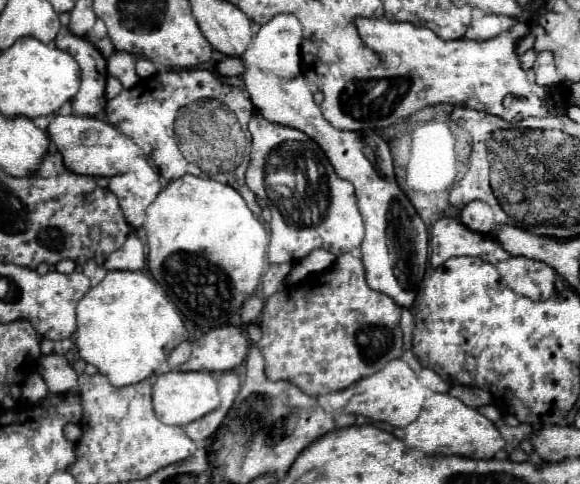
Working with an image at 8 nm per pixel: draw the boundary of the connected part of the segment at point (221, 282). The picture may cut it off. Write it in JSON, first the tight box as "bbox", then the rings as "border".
{"bbox":[145,174,269,330],"border":[[[185,174],[169,182],[147,208],[145,230],[149,246],[147,270],[165,288],[179,312],[205,330],[229,326],[245,298],[257,290],[265,270],[269,268],[269,234],[265,224],[247,208],[239,192],[235,192],[229,184],[221,184],[211,178]]]}

